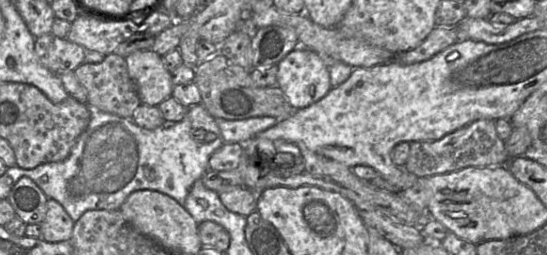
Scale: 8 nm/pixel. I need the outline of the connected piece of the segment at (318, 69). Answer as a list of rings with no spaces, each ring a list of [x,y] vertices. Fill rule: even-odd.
[[[308,48],[294,49],[277,67],[276,86],[297,110],[319,101],[332,89],[328,63]]]

